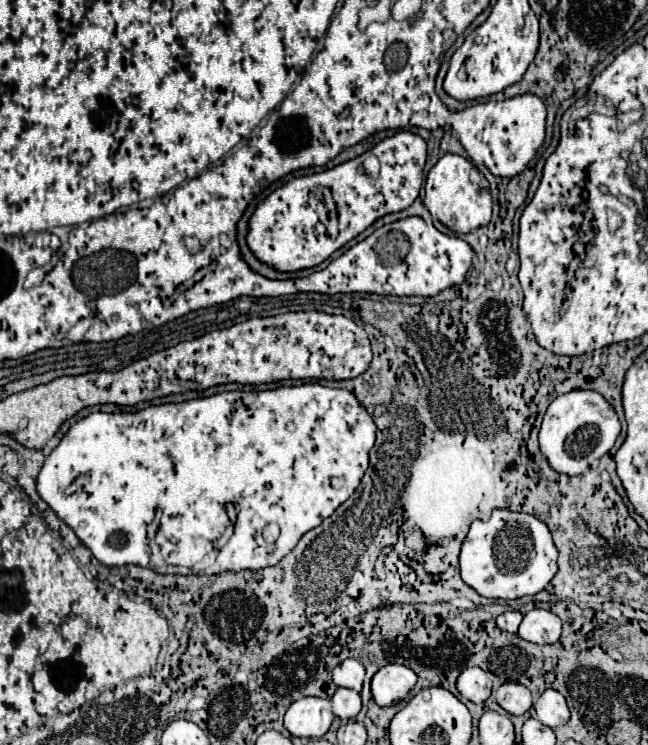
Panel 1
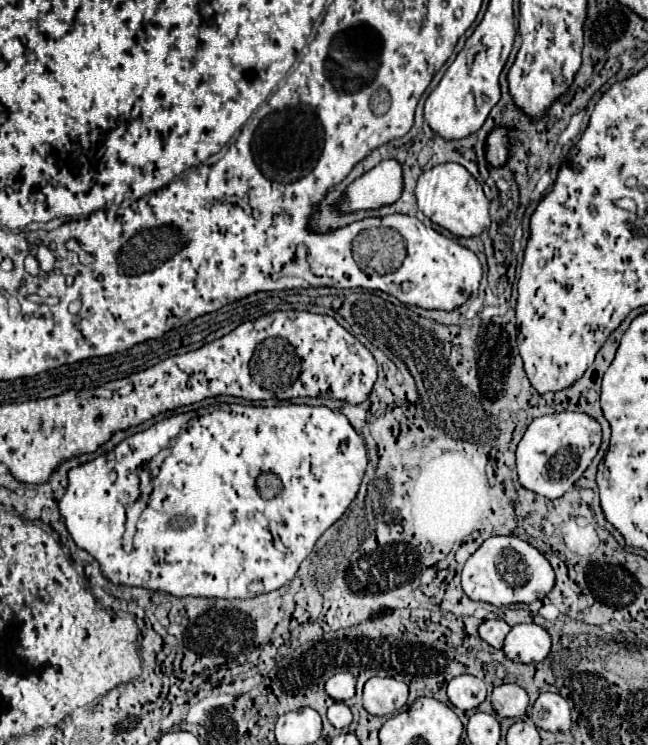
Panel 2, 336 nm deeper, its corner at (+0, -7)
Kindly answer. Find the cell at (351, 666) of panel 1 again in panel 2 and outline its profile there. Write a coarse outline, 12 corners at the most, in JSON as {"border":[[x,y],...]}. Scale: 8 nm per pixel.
{"border":[[336,673],[326,681],[326,693],[334,701],[354,697],[356,679]]}

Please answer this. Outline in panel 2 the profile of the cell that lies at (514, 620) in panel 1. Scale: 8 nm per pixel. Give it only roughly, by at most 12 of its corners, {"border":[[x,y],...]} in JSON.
{"border":[[502,619],[484,621],[480,637],[494,649],[502,649],[510,627]]}

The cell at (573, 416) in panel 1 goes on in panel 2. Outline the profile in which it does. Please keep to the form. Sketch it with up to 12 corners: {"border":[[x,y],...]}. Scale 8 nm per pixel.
{"border":[[586,413],[534,419],[516,449],[518,481],[558,499],[602,443]]}

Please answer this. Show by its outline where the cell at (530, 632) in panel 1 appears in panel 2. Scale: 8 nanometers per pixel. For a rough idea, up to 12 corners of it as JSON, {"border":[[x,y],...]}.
{"border":[[514,625],[504,655],[516,663],[540,663],[550,635],[534,625]]}

